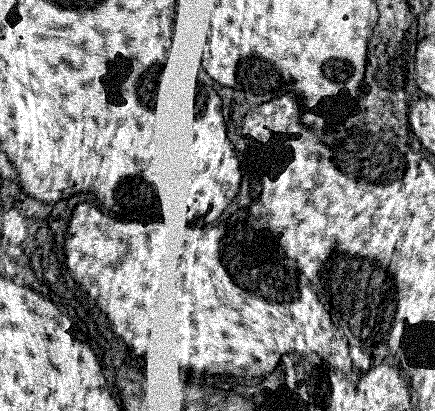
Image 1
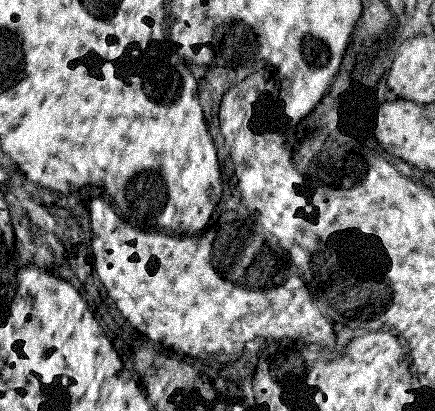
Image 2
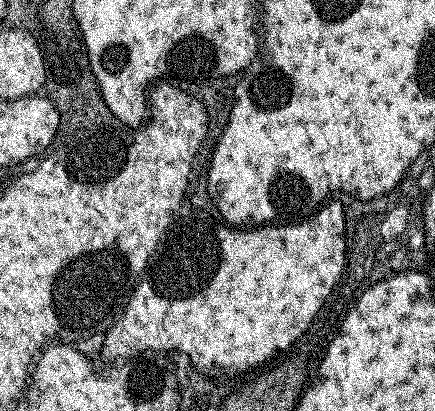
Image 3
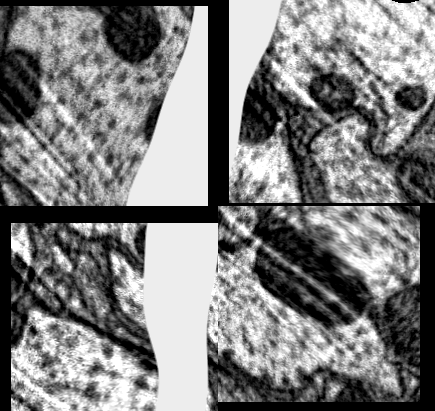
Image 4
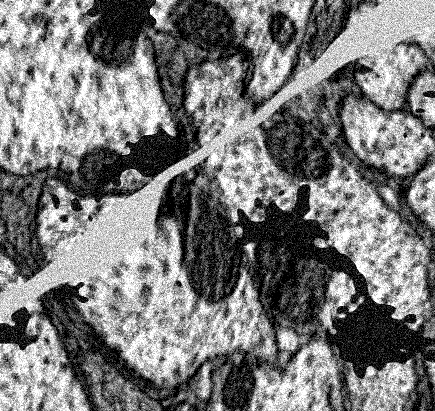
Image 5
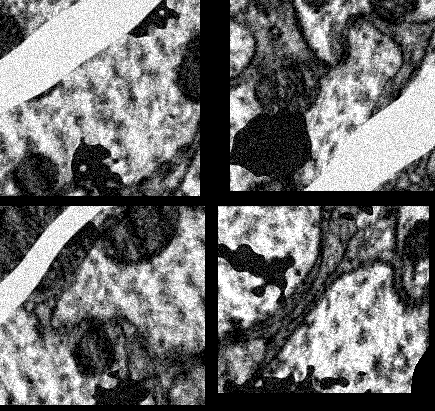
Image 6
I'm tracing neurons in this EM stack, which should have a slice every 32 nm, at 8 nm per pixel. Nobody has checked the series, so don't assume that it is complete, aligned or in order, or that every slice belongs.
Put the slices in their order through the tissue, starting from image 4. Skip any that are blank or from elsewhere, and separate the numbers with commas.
4, 6, 2, 3, 1, 5

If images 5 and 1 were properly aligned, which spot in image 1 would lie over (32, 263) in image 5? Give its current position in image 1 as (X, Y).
(72, 301)

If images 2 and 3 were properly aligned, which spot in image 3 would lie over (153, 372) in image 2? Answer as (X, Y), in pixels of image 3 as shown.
(286, 385)

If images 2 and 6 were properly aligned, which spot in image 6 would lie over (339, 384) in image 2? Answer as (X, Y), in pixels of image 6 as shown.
(44, 371)

